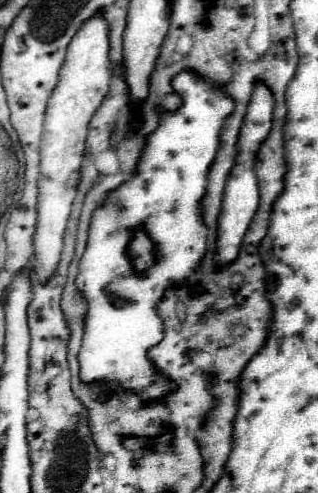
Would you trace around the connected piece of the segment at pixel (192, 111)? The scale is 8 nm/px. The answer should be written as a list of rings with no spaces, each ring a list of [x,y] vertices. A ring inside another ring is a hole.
[[[193,71],[179,73],[173,79],[173,89],[183,95],[183,105],[173,113],[161,115],[157,131],[153,131],[153,135],[149,135],[147,139],[147,147],[141,155],[141,163],[137,165],[137,175],[133,175],[127,183],[115,189],[105,199],[105,205],[93,213],[89,241],[87,241],[87,249],[83,253],[83,259],[79,265],[79,277],[77,277],[79,291],[83,291],[85,297],[89,299],[89,309],[85,317],[85,335],[79,351],[81,379],[83,381],[97,381],[97,379],[119,381],[125,389],[137,391],[143,399],[159,399],[173,387],[169,379],[155,373],[151,361],[147,359],[147,349],[157,345],[163,339],[163,325],[155,311],[155,305],[161,299],[165,287],[193,277],[201,257],[205,255],[207,227],[199,211],[199,201],[205,195],[205,175],[219,145],[219,131],[221,131],[223,119],[233,111],[233,101],[225,93],[215,91],[213,85],[209,85]],[[131,227],[145,227],[151,239],[157,243],[157,265],[151,267],[145,275],[135,275],[131,271],[131,265],[125,253],[127,241],[131,239]],[[107,293],[115,293],[127,305],[123,305],[121,309],[113,307],[107,299]]]

